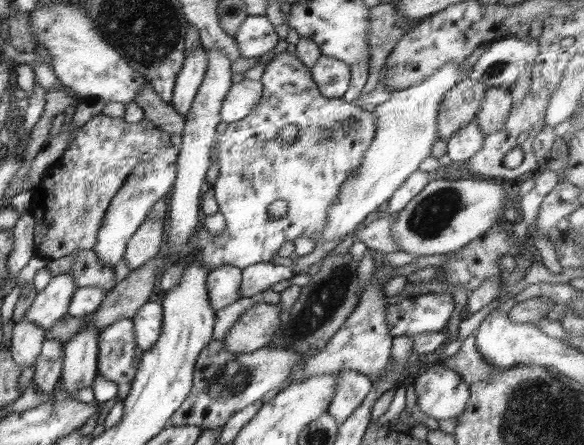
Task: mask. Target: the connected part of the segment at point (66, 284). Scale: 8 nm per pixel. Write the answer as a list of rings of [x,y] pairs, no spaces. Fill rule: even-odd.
[[[71,275],[52,277],[49,285],[35,297],[33,305],[29,307],[21,321],[35,323],[45,331],[51,329],[63,315],[68,313],[76,289],[75,280]]]

